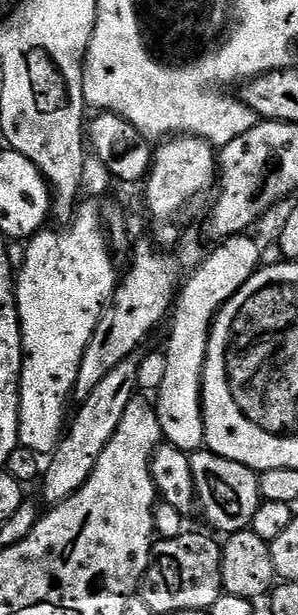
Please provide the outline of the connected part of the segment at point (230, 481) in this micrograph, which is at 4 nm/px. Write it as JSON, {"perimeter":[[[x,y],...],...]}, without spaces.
{"perimeter":[[[205,447],[189,454],[189,458],[196,505],[200,513],[202,509],[203,519],[215,529],[213,532],[229,535],[249,529],[259,505],[263,502],[259,474],[244,463],[224,459],[224,455],[216,455]]]}

